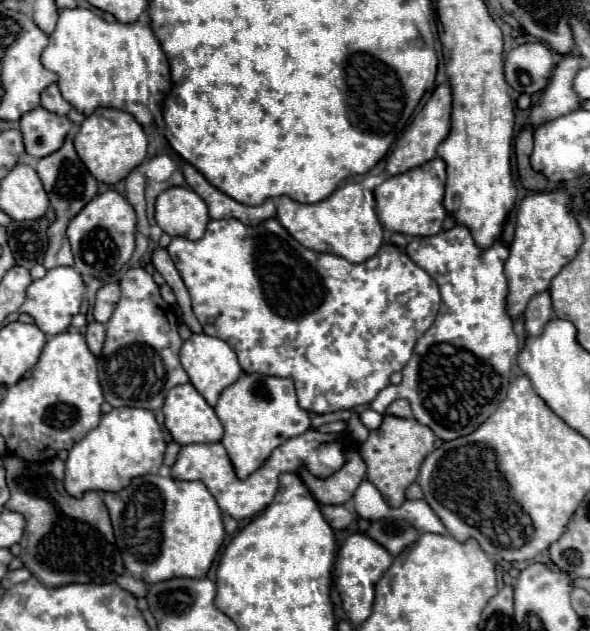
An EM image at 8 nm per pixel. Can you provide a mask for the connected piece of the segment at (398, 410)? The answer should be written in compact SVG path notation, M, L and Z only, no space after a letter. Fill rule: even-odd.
M396 400L386 408L386 412L394 414L394 416L400 416L400 418L410 418L412 416L412 406L410 406L408 400Z

